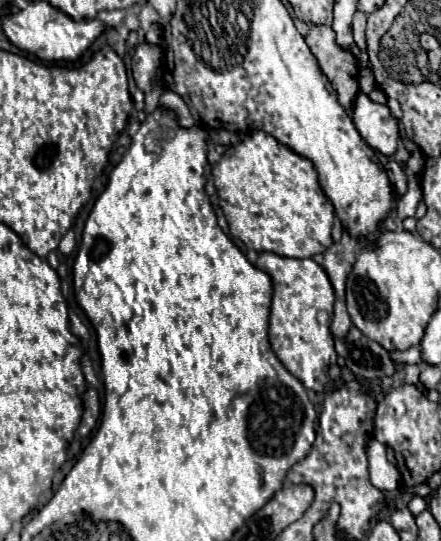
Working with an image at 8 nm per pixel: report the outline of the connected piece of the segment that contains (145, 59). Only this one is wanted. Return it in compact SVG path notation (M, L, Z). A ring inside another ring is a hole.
M140 44L136 48L136 54L132 56L132 76L140 90L146 94L146 114L152 114L158 106L158 98L162 94L162 88L154 82L158 66L160 66L160 46L156 44Z

